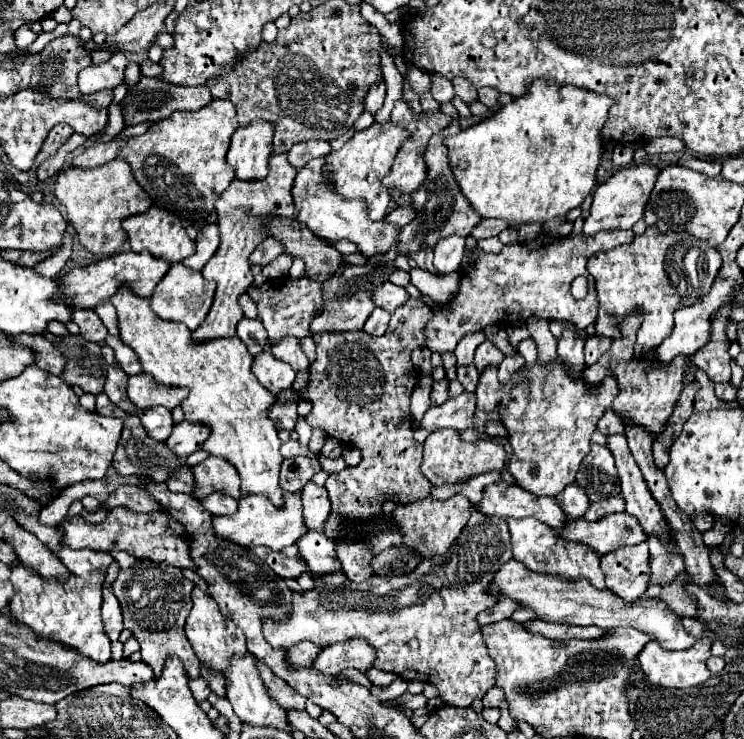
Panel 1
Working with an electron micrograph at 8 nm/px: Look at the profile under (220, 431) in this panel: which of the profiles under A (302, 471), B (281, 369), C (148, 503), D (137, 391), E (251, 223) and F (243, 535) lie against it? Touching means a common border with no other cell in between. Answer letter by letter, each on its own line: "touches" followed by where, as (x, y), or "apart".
A: touches (278, 476)
B: touches (259, 381)
C: apart
D: touches (168, 384)
E: touches (210, 339)
F: touches (268, 498)

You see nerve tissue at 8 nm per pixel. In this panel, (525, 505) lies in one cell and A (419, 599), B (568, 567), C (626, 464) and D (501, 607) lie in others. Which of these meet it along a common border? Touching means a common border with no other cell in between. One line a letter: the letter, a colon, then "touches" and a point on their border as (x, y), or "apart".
A: touches (488, 514)
B: touches (535, 518)
C: apart
D: apart

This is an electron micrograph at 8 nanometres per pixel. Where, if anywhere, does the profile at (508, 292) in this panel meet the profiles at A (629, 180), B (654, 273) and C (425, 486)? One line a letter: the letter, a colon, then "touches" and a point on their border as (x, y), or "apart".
A: touches (605, 229)
B: touches (593, 275)
C: touches (426, 326)

